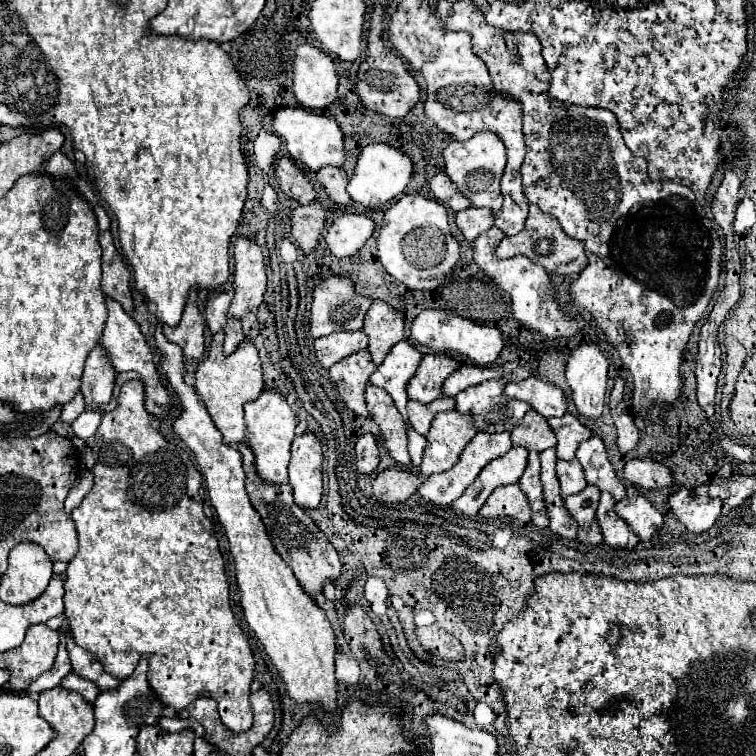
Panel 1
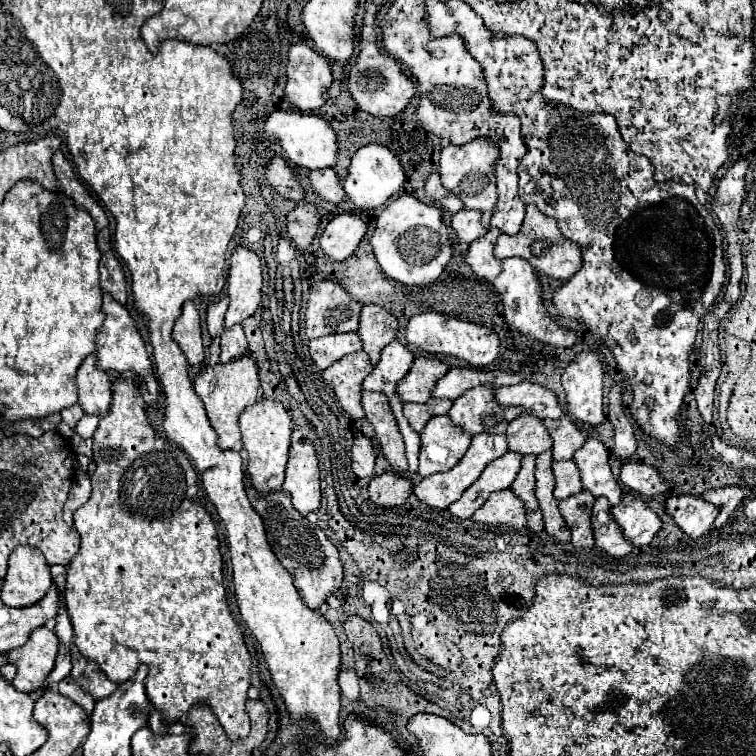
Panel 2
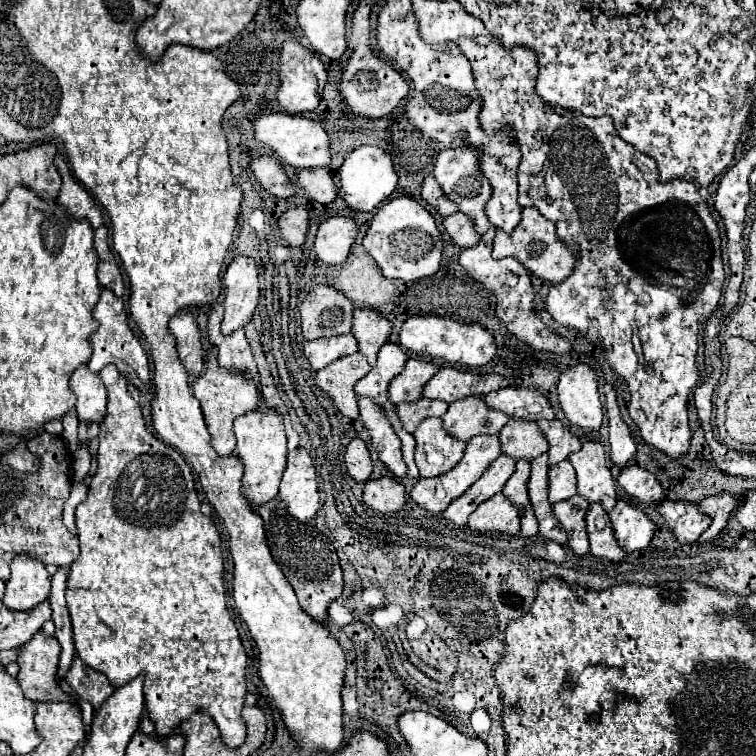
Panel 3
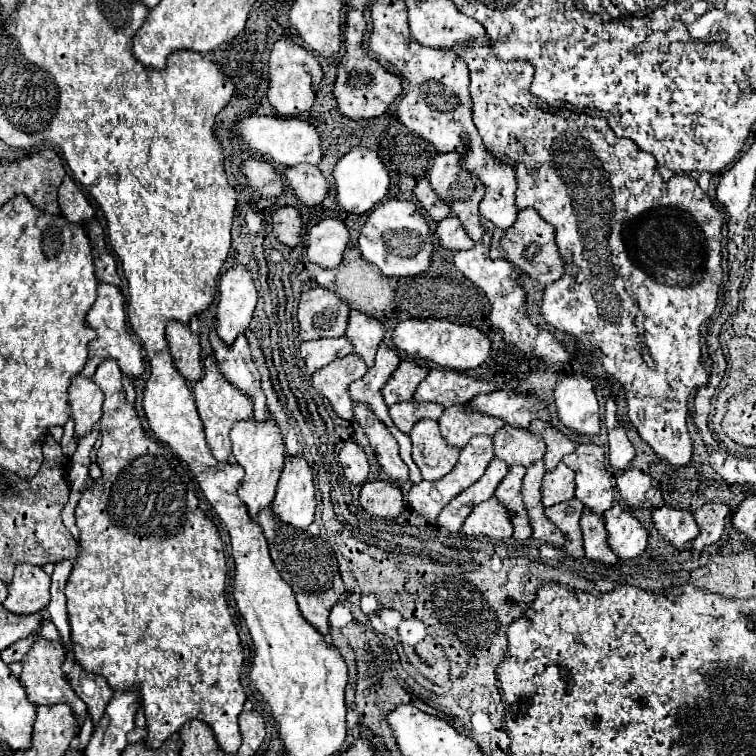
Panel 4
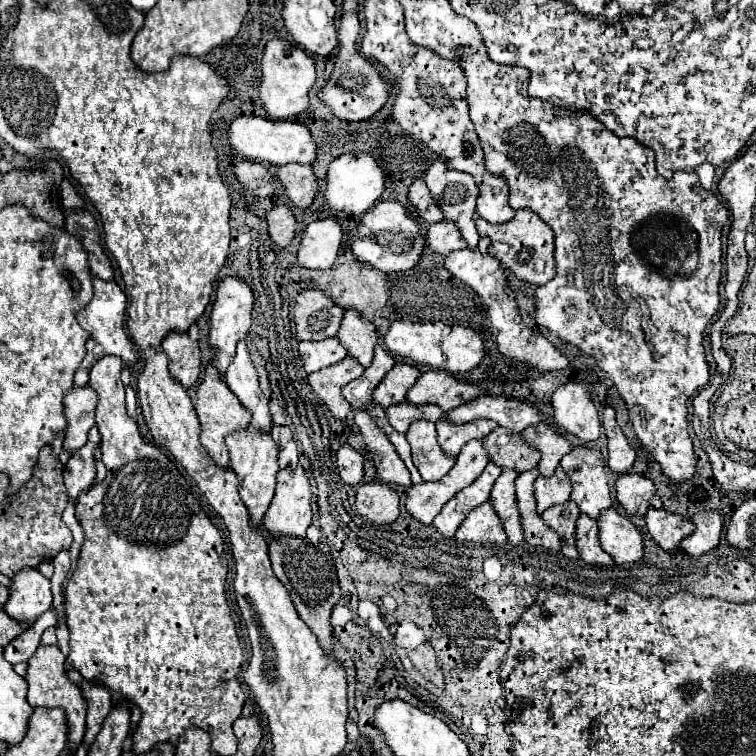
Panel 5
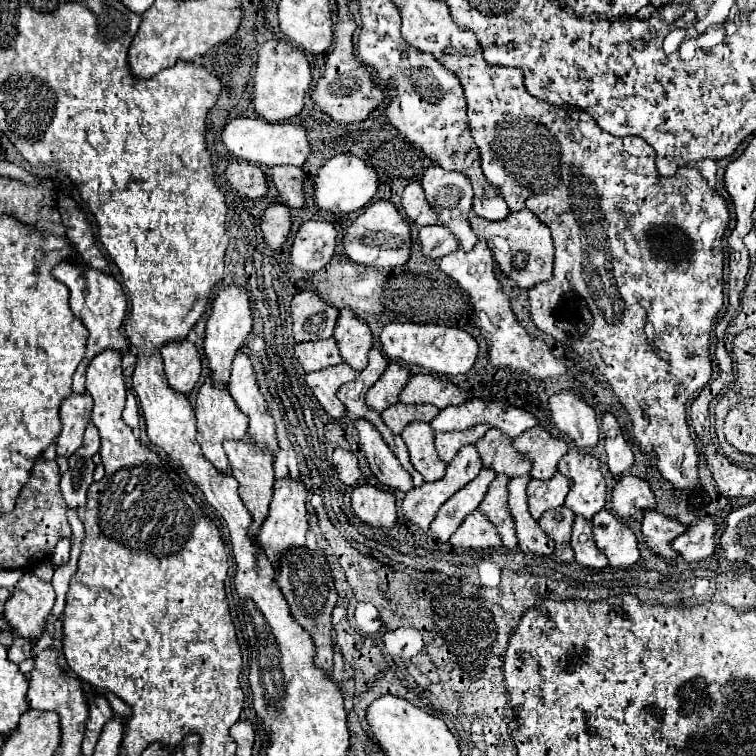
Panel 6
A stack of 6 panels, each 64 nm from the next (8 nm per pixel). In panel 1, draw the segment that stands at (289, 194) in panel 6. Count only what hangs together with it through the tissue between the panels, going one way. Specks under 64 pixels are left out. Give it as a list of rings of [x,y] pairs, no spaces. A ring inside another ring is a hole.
[[[326,166],[326,168],[322,168],[322,170],[316,172],[316,180],[318,180],[318,184],[326,190],[326,194],[328,194],[328,198],[330,198],[332,202],[352,204],[348,192],[346,192],[346,182],[348,182],[348,178],[346,178],[344,170],[334,168],[334,166]]]

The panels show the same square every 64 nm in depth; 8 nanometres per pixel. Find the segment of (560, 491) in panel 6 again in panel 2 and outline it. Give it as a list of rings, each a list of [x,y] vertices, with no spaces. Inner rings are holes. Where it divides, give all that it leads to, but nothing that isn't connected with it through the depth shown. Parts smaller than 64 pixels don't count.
[[[572,460],[566,462],[554,462],[552,464],[552,474],[556,478],[556,486],[554,486],[554,498],[556,500],[564,500],[572,494],[578,494],[582,488],[580,478],[578,478],[578,468],[574,466]]]

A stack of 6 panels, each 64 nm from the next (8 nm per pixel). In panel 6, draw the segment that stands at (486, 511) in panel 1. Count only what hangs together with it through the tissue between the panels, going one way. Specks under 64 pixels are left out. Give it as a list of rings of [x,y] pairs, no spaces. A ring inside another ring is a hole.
[[[474,510],[450,538],[454,548],[464,550],[484,550],[484,548],[498,548],[502,542],[498,538],[498,530],[494,530],[492,522],[484,518],[478,510]]]

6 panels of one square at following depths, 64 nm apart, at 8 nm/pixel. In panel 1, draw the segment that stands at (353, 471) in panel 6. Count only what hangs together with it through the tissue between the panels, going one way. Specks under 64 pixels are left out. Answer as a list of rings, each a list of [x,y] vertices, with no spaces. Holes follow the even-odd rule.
[[[362,434],[356,442],[356,458],[354,458],[354,468],[362,474],[372,474],[378,466],[378,446],[376,438],[372,434]]]

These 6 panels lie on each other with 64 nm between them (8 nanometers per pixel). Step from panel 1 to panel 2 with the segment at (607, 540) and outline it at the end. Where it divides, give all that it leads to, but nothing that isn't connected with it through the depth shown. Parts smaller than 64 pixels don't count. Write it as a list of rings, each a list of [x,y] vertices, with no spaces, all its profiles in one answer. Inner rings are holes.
[[[606,498],[596,500],[590,522],[592,522],[592,530],[594,530],[596,548],[600,548],[602,552],[606,552],[608,556],[614,556],[614,558],[622,558],[632,552],[630,542],[626,542],[622,538],[618,524],[614,522],[614,518],[610,518],[610,504],[606,502]]]

